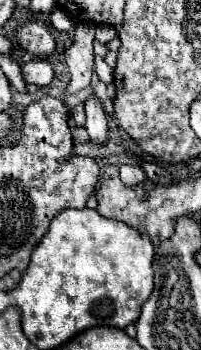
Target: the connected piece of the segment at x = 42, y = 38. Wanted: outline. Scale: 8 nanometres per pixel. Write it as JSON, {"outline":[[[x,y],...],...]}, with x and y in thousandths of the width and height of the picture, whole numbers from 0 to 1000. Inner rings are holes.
{"outline":[[[144,60],[85,83],[85,123],[104,146],[174,163],[244,163],[274,146],[254,83],[204,60]]]}

